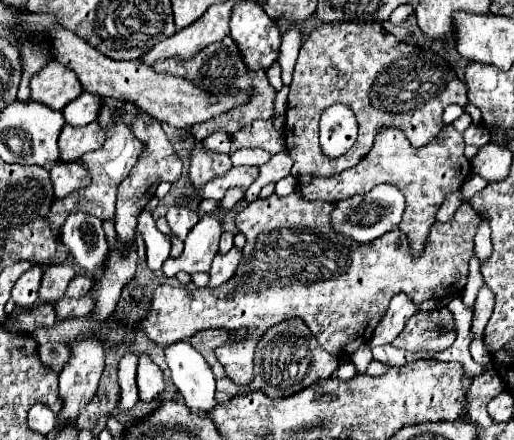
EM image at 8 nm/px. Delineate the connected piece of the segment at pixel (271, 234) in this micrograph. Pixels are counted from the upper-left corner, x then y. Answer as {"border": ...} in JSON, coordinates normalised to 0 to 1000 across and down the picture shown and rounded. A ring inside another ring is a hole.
{"border":[[[570,434],[558,448],[527,443],[519,452],[500,452],[484,461],[465,489],[461,489],[461,520],[481,539],[481,557],[473,561],[473,589],[453,625],[438,648],[430,652],[383,652],[379,661],[356,661],[356,652],[337,648],[309,648],[302,657],[302,670],[294,680],[294,698],[282,725],[267,730],[263,739],[247,739],[239,725],[212,720],[212,730],[193,730],[177,711],[154,725],[126,725],[115,730],[103,743],[76,743],[64,752],[64,770],[72,780],[111,775],[111,780],[138,780],[165,766],[193,766],[196,775],[212,784],[228,784],[243,775],[255,761],[278,757],[309,789],[325,789],[344,775],[368,775],[375,757],[395,748],[481,748],[481,780],[449,780],[430,793],[422,793],[422,816],[438,834],[442,852],[465,870],[477,875],[492,857],[492,784],[500,770],[516,761],[516,752],[562,720],[586,720],[621,784],[640,798],[652,811],[679,811],[698,784],[714,780],[741,730],[741,720],[753,707],[757,680],[788,661],[804,689],[823,689],[831,680],[854,680],[874,670],[897,670],[909,643],[912,625],[912,589],[920,584],[920,534],[928,530],[928,516],[936,511],[936,493],[916,475],[912,461],[901,461],[877,502],[854,511],[846,507],[835,548],[827,548],[823,575],[815,584],[804,584],[796,559],[796,543],[776,520],[749,530],[741,543],[730,543],[726,552],[691,552],[683,543],[660,539],[644,511],[640,511],[640,484],[648,475],[648,461],[636,457],[597,457],[582,434]]]}

